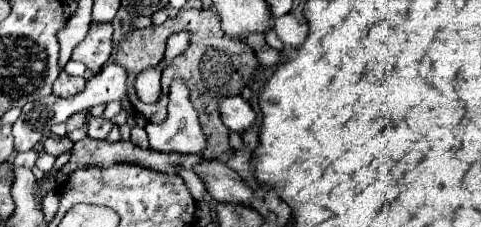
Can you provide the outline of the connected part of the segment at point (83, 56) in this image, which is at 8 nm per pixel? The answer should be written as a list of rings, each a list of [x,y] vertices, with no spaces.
[[[92,23],[84,41],[74,49],[72,61],[84,63],[92,71],[100,71],[112,55],[112,25]]]

